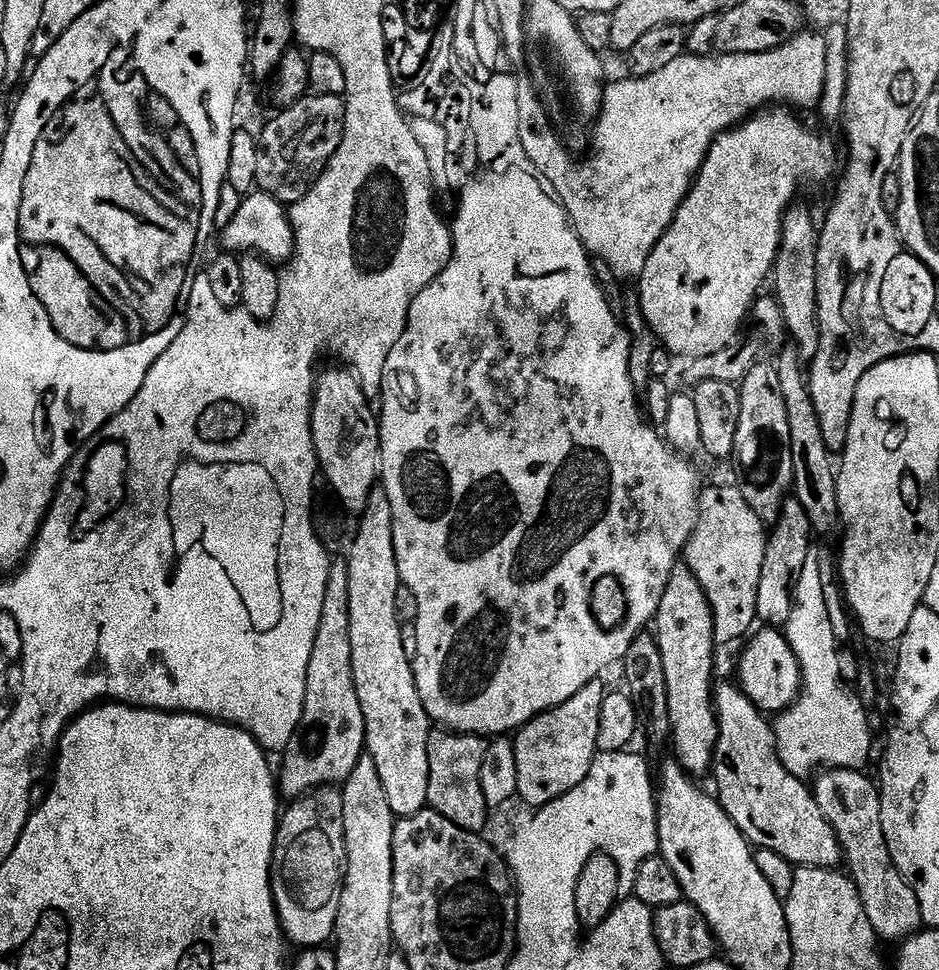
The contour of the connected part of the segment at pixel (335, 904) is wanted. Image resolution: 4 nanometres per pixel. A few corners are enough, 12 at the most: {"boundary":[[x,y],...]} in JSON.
{"boundary":[[344,793],[283,809],[272,851],[280,931],[333,939],[347,862]]}

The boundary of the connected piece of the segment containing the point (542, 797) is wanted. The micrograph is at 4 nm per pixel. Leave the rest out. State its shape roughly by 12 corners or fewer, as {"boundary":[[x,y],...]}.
{"boundary":[[605,681],[515,733],[519,799],[539,810],[590,774]]}

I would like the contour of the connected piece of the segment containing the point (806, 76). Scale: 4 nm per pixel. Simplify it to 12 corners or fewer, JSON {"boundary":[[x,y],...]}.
{"boundary":[[826,42],[685,54],[605,87],[572,161],[531,79],[525,148],[576,237],[635,281],[712,143],[819,109]]}

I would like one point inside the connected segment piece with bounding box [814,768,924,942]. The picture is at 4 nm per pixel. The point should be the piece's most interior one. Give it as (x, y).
(850, 801)

